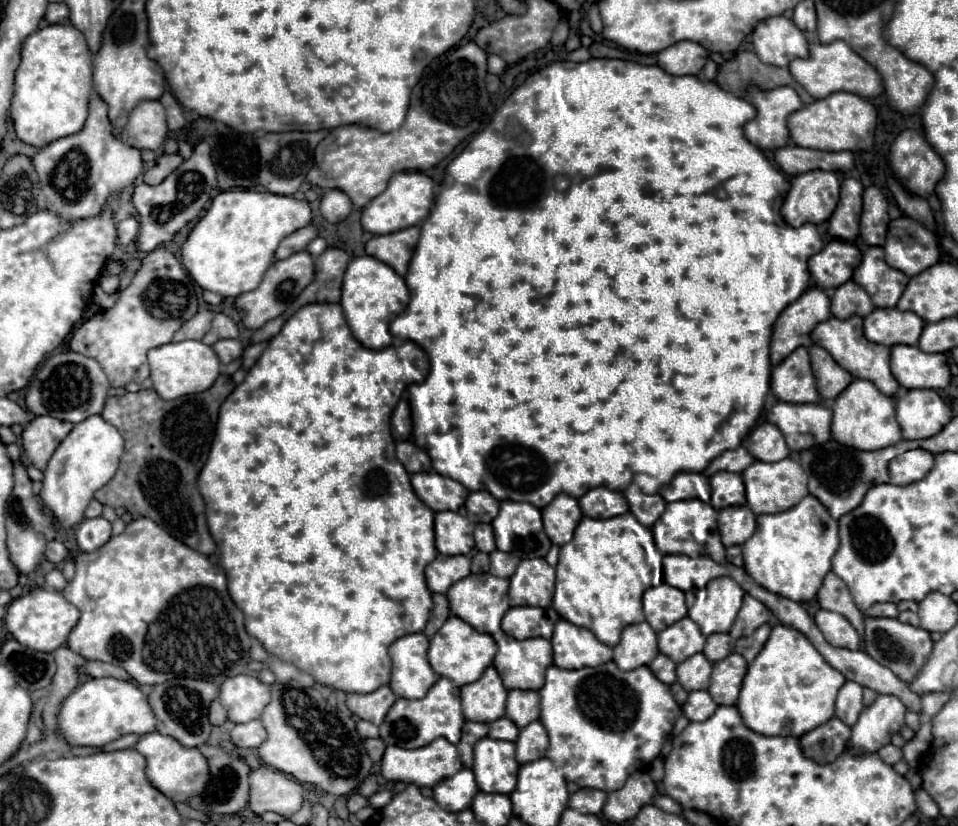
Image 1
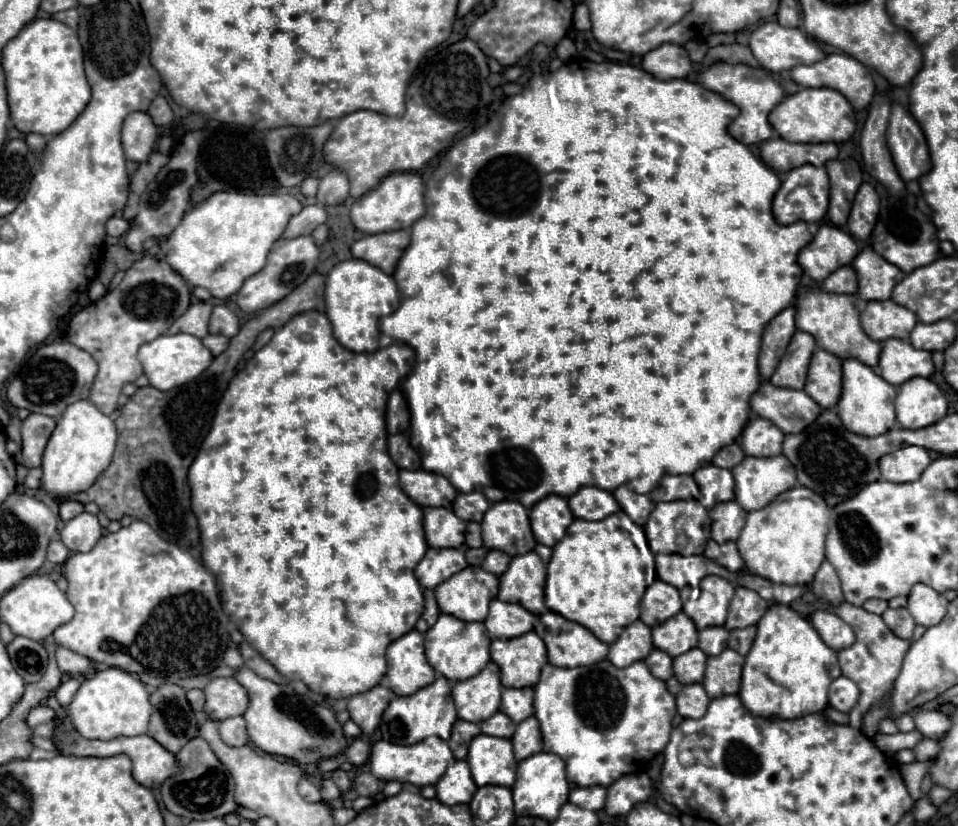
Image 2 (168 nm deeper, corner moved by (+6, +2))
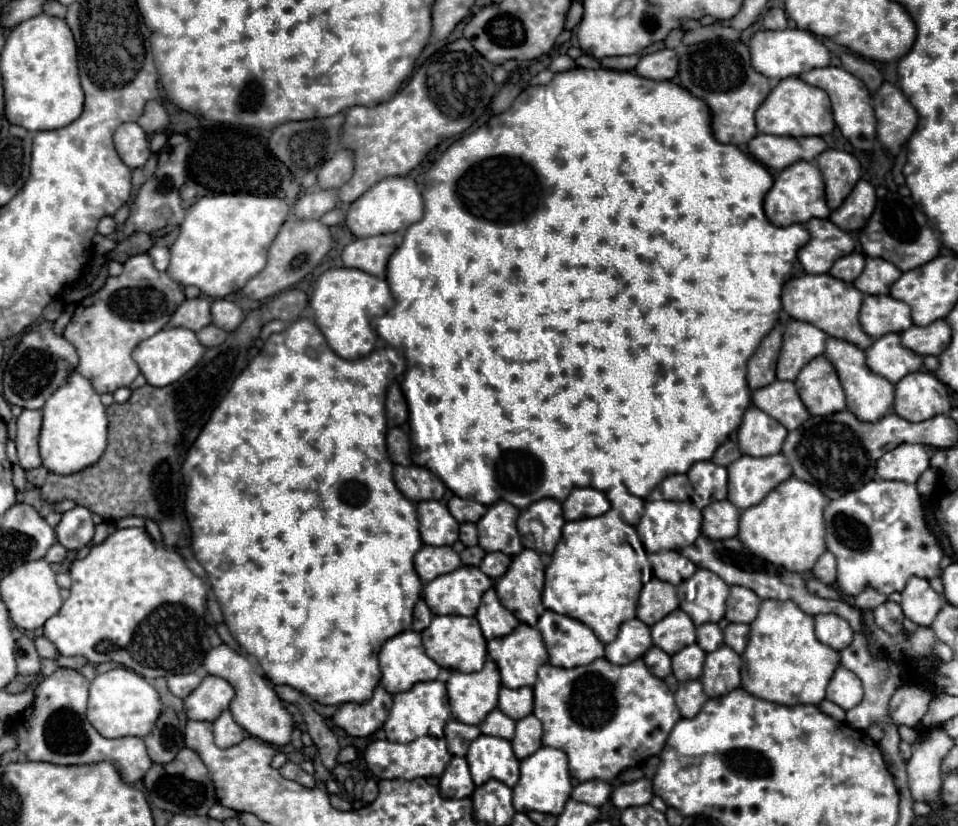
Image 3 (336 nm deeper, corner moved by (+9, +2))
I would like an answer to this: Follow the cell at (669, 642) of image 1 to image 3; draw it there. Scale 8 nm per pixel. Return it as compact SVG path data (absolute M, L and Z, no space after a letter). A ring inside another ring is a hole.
M675 609L651 627L651 637L653 645L667 651L669 655L675 655L683 647L695 643L695 625L685 611Z

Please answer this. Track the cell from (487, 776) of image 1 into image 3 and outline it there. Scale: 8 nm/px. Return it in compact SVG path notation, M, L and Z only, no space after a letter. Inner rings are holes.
M479 735L465 757L477 787L487 779L499 779L501 783L507 783L507 787L515 787L519 781L519 759L515 759L507 739Z

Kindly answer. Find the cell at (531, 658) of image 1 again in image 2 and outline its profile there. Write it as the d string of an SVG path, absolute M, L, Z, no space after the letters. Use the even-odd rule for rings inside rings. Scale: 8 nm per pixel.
M534 633L514 639L496 639L490 645L492 661L500 667L504 687L534 687L546 665L546 645Z

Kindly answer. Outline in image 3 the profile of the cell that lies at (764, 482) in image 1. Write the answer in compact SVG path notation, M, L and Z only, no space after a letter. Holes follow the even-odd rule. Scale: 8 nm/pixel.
M743 455L735 463L727 467L729 473L729 501L739 509L753 507L763 501L767 491L775 489L783 479L789 479L791 465L785 455L769 455L769 457L749 457Z

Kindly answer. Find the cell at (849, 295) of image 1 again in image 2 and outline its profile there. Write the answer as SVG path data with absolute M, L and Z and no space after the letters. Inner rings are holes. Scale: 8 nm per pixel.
M840 267L822 283L822 291L838 293L838 295L854 295L858 293L858 279L852 267Z

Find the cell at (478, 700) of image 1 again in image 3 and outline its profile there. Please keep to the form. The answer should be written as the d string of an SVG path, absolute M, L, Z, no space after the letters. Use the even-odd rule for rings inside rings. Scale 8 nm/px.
M487 659L481 671L461 673L451 669L449 673L447 695L453 717L467 725L479 725L497 707L501 689L499 669Z

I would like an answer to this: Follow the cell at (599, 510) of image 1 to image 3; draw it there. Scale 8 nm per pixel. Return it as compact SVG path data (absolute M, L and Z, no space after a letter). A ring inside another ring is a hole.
M577 487L563 501L563 517L565 517L565 521L603 515L609 509L611 509L611 505L609 505L605 493L599 491L599 489L591 489L591 487L583 487L583 489Z

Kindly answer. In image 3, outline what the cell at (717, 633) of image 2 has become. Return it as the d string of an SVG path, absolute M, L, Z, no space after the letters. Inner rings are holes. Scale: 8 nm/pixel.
M705 623L697 629L697 645L703 647L703 651L715 651L723 645L723 631L717 623Z

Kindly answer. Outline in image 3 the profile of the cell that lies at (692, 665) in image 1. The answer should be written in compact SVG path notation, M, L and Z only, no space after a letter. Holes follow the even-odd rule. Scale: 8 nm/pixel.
M689 645L681 649L679 653L673 655L673 675L679 681L699 679L703 671L703 659L705 659L705 651L699 645Z

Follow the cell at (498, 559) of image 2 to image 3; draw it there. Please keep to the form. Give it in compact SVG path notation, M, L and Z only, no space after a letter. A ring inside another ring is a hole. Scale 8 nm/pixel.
M487 553L485 559L481 561L479 569L481 569L487 577L491 577L491 579L495 581L495 579L499 579L499 577L507 571L509 563L511 563L511 557L505 555L505 553Z

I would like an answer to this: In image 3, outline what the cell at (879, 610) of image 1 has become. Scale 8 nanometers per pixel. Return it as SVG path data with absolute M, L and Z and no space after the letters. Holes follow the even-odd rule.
M871 587L863 589L863 591L853 599L853 603L855 603L857 607L861 607L861 609L875 609L877 605L881 605L881 603L885 603L885 601L887 601L887 595L879 593L879 591L871 589Z

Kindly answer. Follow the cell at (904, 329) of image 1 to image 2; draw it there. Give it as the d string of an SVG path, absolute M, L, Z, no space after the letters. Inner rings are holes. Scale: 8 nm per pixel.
M868 301L866 309L860 315L862 329L874 341L886 341L890 337L908 339L910 331L918 323L916 315L894 303L894 301Z

